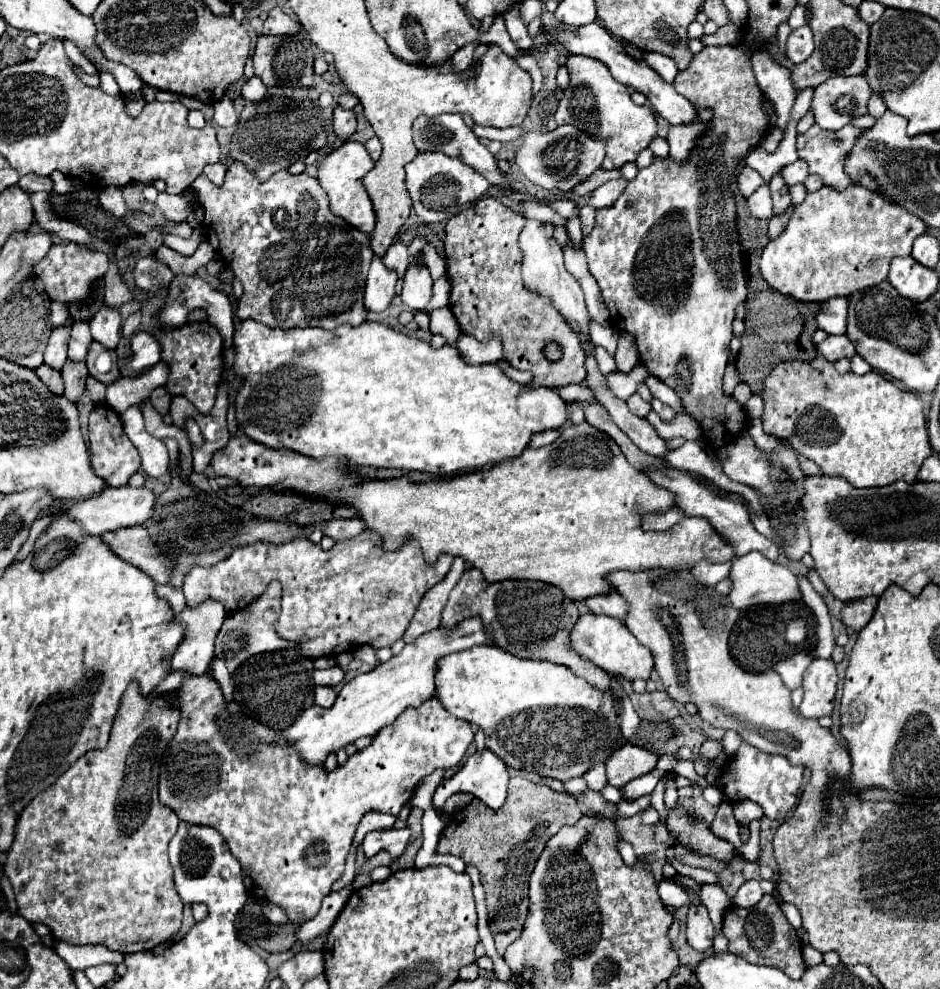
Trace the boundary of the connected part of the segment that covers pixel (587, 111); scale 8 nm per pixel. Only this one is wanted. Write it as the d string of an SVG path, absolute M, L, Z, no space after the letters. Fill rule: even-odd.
M570 55L566 61L566 69L570 73L570 87L566 87L564 97L554 113L554 119L558 125L574 125L576 129L584 131L586 135L594 137L594 139L604 139L606 141L606 157L602 167L604 169L620 169L624 163L636 161L638 153L642 149L646 149L656 137L658 137L658 123L656 123L656 115L650 107L638 107L636 103L632 103L630 99L630 89L622 83L618 83L612 75L610 69L592 57L582 57L582 55Z

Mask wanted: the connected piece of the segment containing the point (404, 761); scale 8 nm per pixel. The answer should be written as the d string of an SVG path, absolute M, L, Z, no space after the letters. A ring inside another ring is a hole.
M210 675L186 679L178 689L166 693L164 699L180 709L180 723L162 755L160 803L170 807L184 823L214 827L228 843L230 853L240 861L248 893L280 905L292 923L304 923L318 913L332 883L344 873L344 861L360 819L368 811L382 809L398 817L418 783L436 769L456 767L474 741L472 725L442 711L438 699L432 697L416 709L402 711L394 723L378 731L370 747L356 751L334 771L326 771L324 763L310 767L280 731L240 713L234 701L222 697L220 685Z

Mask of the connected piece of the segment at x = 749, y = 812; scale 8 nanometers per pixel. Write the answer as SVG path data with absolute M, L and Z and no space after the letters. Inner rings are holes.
M741 801L732 805L733 813L737 821L740 821L744 827L748 827L754 819L760 819L764 816L763 810L751 801Z

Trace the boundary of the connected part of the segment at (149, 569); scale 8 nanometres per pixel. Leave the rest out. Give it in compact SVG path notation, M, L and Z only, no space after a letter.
M122 527L118 531L106 531L100 537L120 559L142 569L156 583L168 583L170 555L160 553L158 547L150 543L146 527Z

